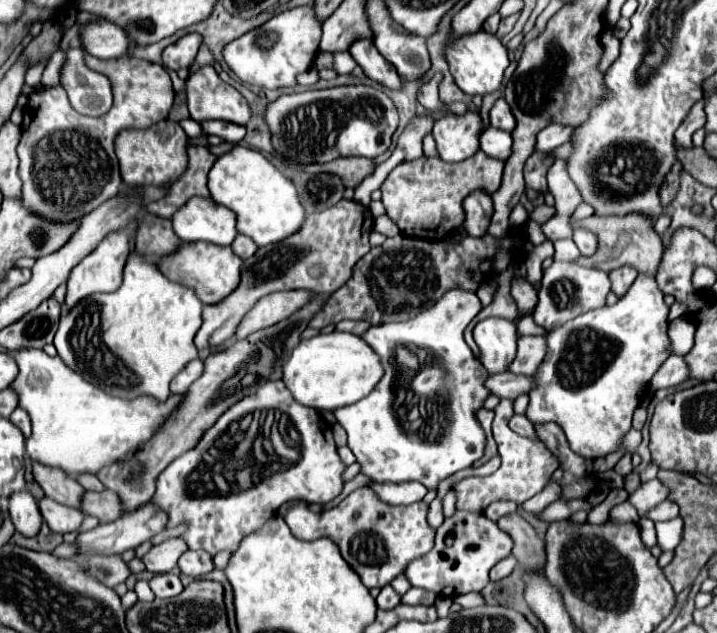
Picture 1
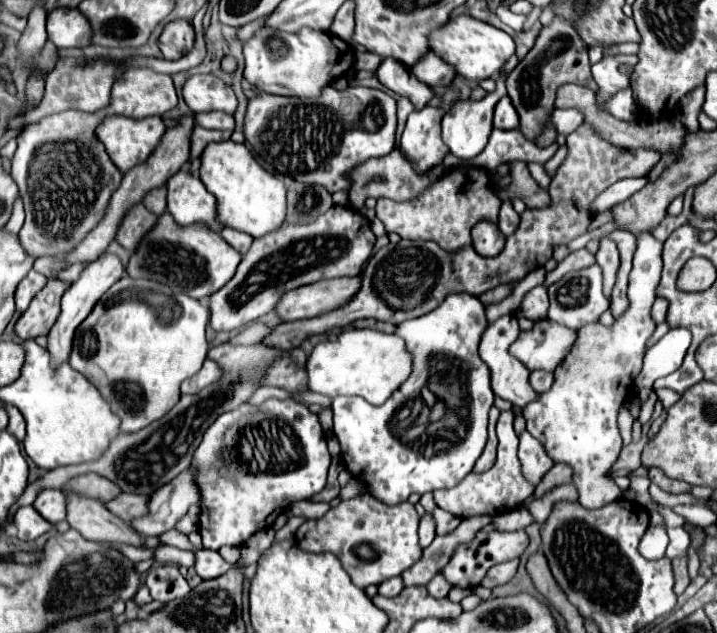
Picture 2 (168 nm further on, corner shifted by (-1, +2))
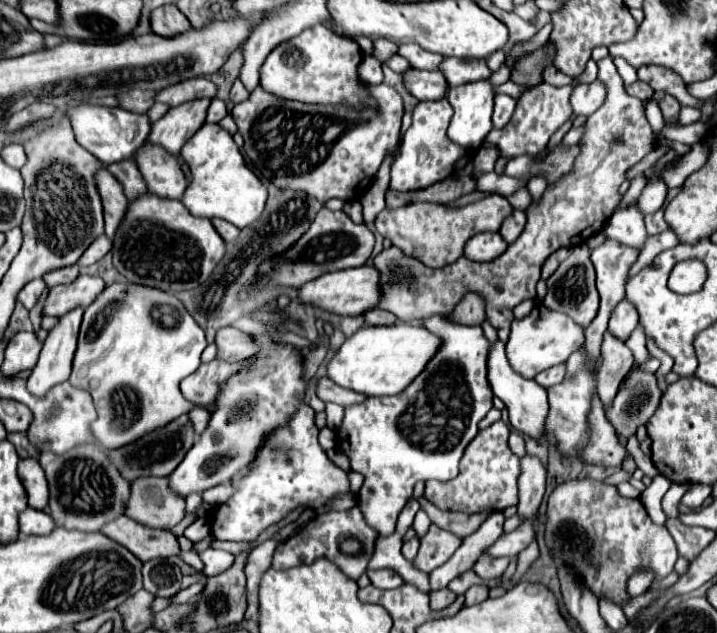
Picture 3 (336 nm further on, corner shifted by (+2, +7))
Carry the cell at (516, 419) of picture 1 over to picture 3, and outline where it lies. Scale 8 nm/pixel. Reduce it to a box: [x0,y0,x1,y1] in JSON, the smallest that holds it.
[518,454,546,518]

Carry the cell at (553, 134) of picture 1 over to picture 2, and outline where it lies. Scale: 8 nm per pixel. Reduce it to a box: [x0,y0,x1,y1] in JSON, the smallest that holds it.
[551,109,585,135]

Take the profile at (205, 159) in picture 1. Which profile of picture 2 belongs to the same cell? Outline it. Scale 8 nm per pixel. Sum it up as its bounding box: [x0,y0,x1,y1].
[143,187,167,215]

